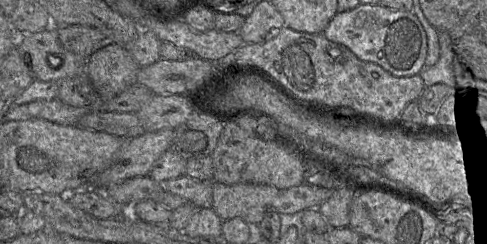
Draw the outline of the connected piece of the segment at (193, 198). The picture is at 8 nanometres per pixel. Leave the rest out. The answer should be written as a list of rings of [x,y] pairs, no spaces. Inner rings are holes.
[[[182,175],[176,179],[159,183],[163,191],[184,198],[196,208],[211,207],[213,181],[201,181]]]

